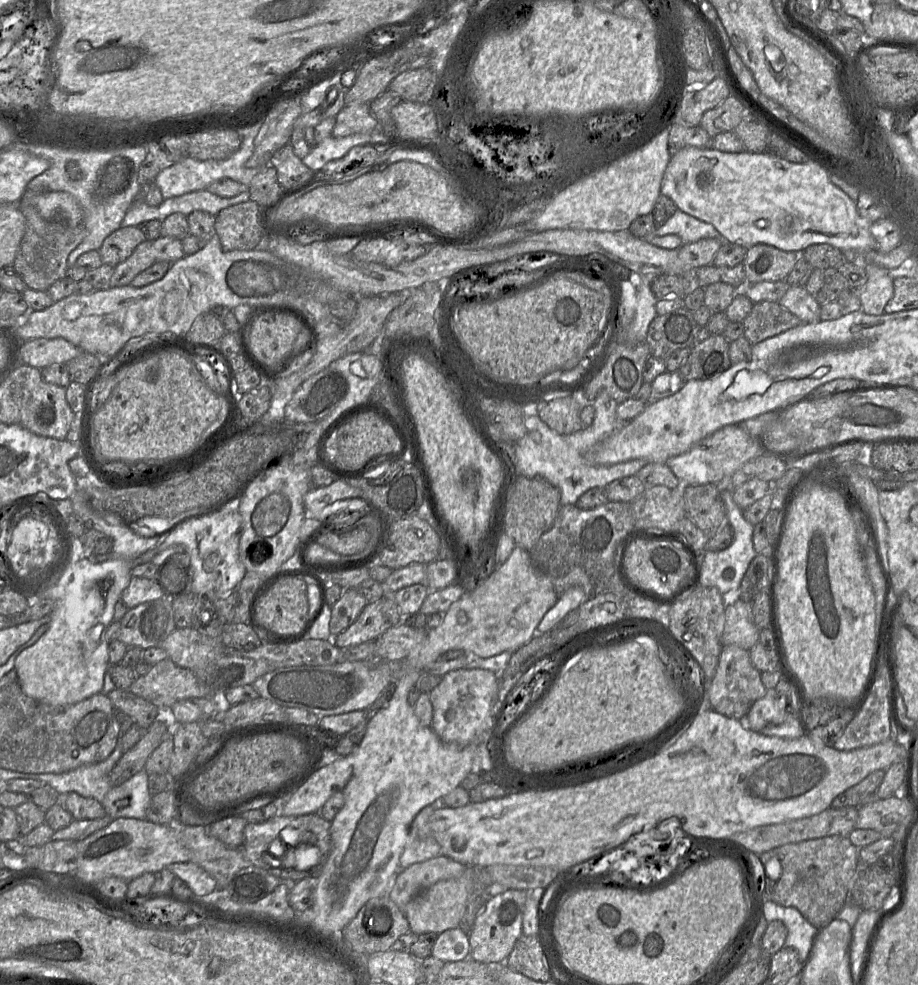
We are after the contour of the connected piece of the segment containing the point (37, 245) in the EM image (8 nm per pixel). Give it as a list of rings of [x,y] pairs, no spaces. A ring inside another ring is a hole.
[[[18,204],[25,219],[25,233],[17,251],[13,267],[26,284],[26,288],[47,291],[57,280],[66,277],[69,254],[84,240],[84,226],[68,227],[61,222],[48,221],[41,217],[31,204]]]

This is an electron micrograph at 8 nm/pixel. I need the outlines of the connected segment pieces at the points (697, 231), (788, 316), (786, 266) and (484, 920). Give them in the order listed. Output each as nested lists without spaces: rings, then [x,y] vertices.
[[[679,209],[661,226],[654,230],[657,236],[677,235],[683,244],[693,243],[705,238],[721,238],[721,234],[710,223],[695,218]]]
[[[778,302],[754,303],[750,314],[743,320],[744,334],[752,345],[778,335],[801,324],[801,320]]]
[[[767,244],[747,248],[742,262],[747,283],[785,280],[799,255]]]
[[[508,889],[486,902],[484,911],[476,918],[469,932],[470,958],[480,963],[505,962],[516,941],[522,935],[524,909],[527,900],[527,890]]]

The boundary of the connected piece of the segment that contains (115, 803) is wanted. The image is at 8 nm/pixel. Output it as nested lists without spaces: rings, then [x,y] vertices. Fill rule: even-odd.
[[[142,770],[124,783],[113,786],[100,802],[106,814],[115,818],[146,819],[152,794],[148,787],[148,773]]]

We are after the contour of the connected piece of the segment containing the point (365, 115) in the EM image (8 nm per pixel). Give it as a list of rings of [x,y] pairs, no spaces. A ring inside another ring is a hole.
[[[351,103],[345,105],[336,115],[332,136],[341,138],[356,133],[371,133],[377,127],[369,103]]]

